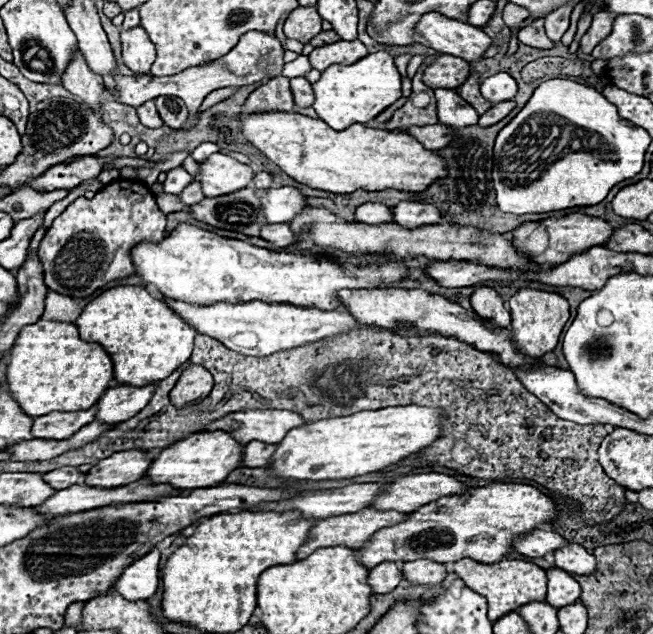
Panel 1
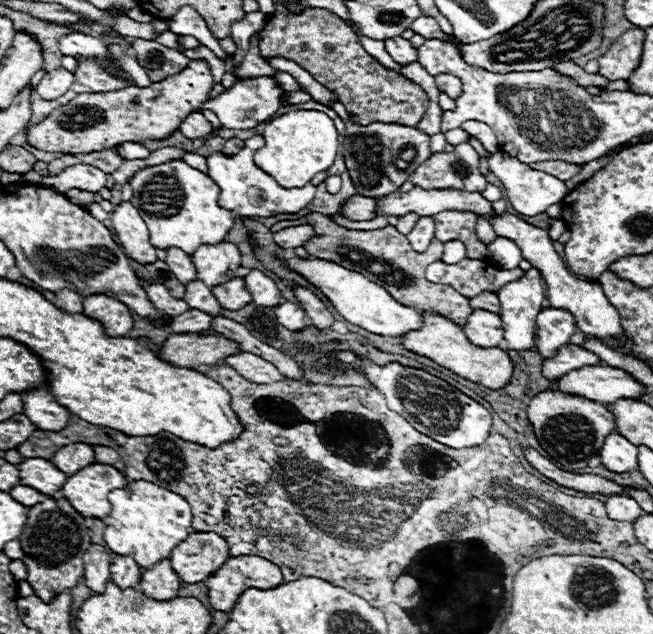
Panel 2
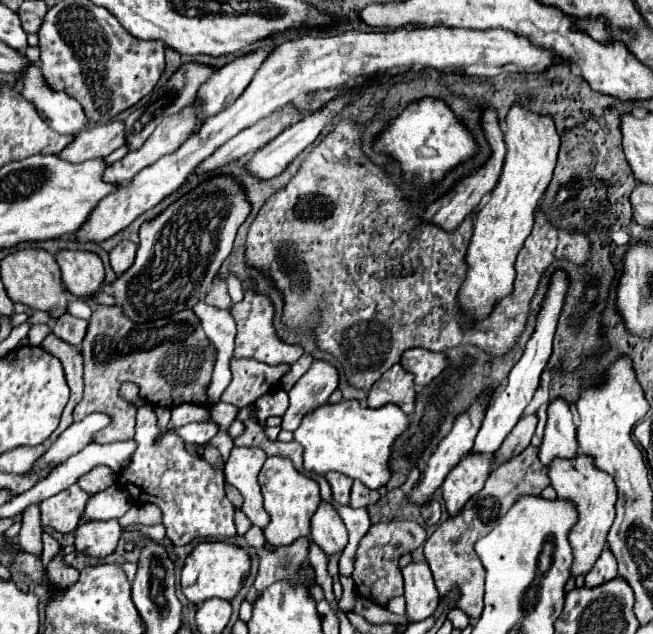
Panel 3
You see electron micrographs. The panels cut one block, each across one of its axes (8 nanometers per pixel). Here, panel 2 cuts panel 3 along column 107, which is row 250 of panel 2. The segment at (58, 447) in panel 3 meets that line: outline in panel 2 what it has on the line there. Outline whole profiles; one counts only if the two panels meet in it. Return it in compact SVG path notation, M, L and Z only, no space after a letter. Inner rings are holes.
M420 218L420 222L414 226L414 230L410 234L406 234L406 236L408 236L412 248L422 254L424 250L428 250L430 242L434 238L434 232L436 232L434 220L432 218Z

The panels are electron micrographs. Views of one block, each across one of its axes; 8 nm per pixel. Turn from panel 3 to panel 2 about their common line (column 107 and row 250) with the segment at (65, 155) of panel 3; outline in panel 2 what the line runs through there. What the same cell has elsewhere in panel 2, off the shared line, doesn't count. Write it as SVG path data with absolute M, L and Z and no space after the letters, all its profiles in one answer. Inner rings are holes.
M122 202L118 208L114 208L112 224L120 246L132 260L140 264L152 264L158 260L156 248L150 244L148 226L130 202Z

